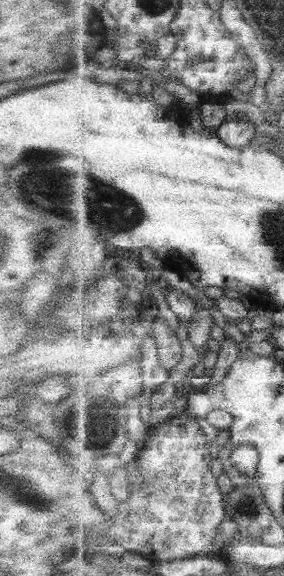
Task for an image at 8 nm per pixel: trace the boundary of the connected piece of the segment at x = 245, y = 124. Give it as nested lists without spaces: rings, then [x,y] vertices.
[[[245,114],[233,115],[233,118],[229,116],[227,120],[219,121],[217,125],[217,135],[220,140],[231,148],[245,148],[245,146],[250,146],[253,138],[257,138],[256,126],[251,122],[251,118]]]

